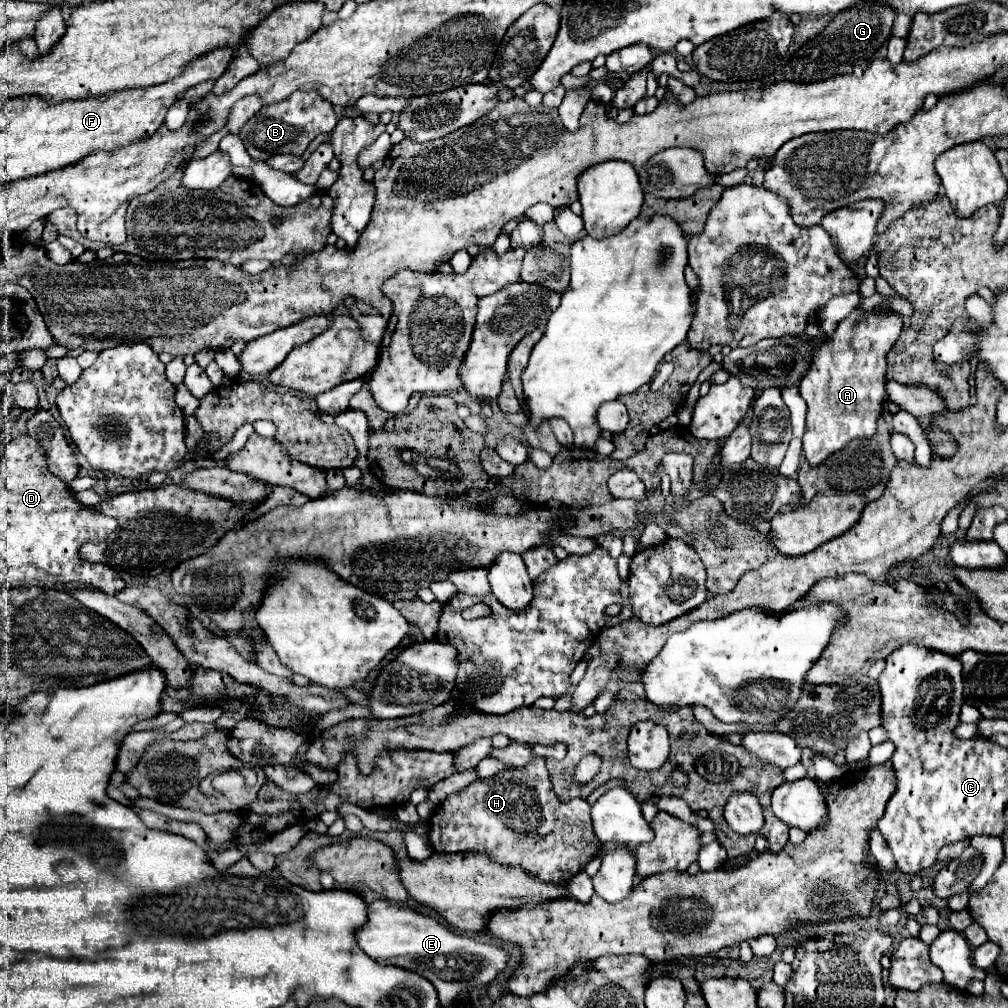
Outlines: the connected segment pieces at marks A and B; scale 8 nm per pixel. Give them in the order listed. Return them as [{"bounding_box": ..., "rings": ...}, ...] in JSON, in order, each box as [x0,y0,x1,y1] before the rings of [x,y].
[{"bounding_box":[798,294,902,466],"rings":[[[860,294],[860,302],[852,310],[852,316],[844,318],[836,326],[836,332],[832,332],[832,336],[828,336],[814,348],[812,366],[802,376],[798,386],[800,396],[808,404],[808,418],[806,418],[808,430],[802,438],[802,448],[804,448],[806,460],[812,466],[826,460],[832,452],[838,452],[840,448],[844,448],[852,438],[872,436],[876,432],[876,420],[882,414],[882,398],[886,396],[886,390],[884,390],[886,352],[890,352],[890,348],[896,344],[900,330],[902,330],[902,316],[898,312],[890,312],[888,316],[876,310],[866,312],[862,308],[862,294]]]},{"bounding_box":[242,92,338,160],"rings":[[[294,92],[290,98],[260,108],[256,116],[252,116],[244,128],[242,128],[242,142],[248,150],[248,154],[254,160],[266,160],[268,156],[276,154],[294,154],[302,156],[308,144],[318,136],[318,134],[328,134],[336,126],[338,116],[332,108],[330,102],[322,100],[316,92]]]}]

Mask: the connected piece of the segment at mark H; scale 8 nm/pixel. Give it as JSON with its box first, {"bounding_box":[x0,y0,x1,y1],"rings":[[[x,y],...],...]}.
{"bounding_box":[428,758,602,884],"rings":[[[536,758],[522,768],[504,770],[490,780],[474,782],[464,790],[450,794],[442,804],[438,804],[434,816],[430,818],[428,838],[434,852],[488,852],[488,856],[492,856],[498,864],[520,866],[530,876],[550,884],[568,884],[568,880],[582,872],[602,848],[592,832],[590,804],[580,798],[568,804],[560,802],[552,788],[544,758]]]}

